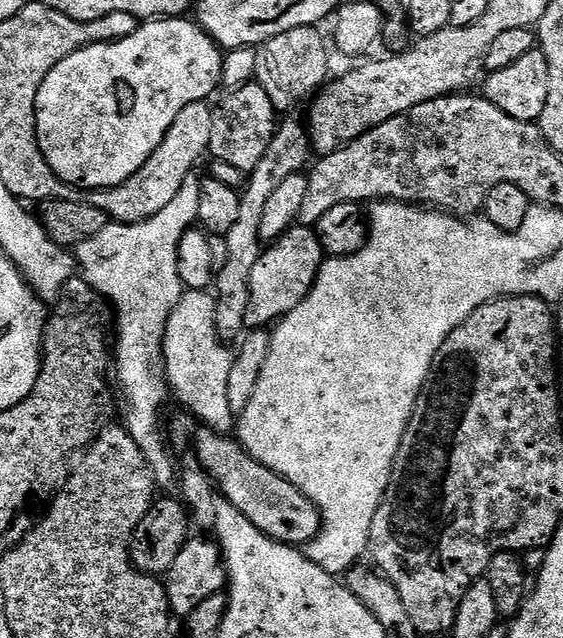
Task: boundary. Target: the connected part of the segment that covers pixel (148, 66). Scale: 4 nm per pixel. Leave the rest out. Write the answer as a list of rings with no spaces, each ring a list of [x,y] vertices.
[[[189,17],[145,21],[137,26],[135,33],[117,39],[114,43],[96,43],[71,53],[71,57],[59,61],[59,65],[55,65],[55,69],[51,69],[51,73],[47,73],[43,85],[39,85],[37,94],[37,140],[47,165],[51,165],[53,172],[64,183],[90,191],[101,191],[104,187],[117,187],[123,181],[127,181],[135,173],[139,173],[139,169],[143,169],[143,165],[149,160],[151,153],[155,153],[155,149],[159,149],[163,137],[167,137],[167,129],[171,129],[171,124],[175,122],[175,117],[179,117],[180,111],[187,109],[187,105],[206,102],[210,98],[208,95],[221,87],[222,58],[223,52],[213,38]]]

